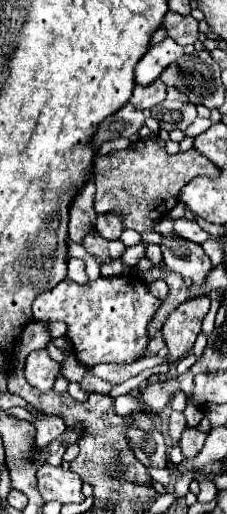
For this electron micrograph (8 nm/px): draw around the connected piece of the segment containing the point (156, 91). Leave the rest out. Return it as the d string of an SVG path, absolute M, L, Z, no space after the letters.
M157 78L155 82L151 82L151 86L135 86L133 96L131 96L131 104L135 108L149 110L155 104L163 102L165 96L167 96L167 86L163 86L161 78Z

